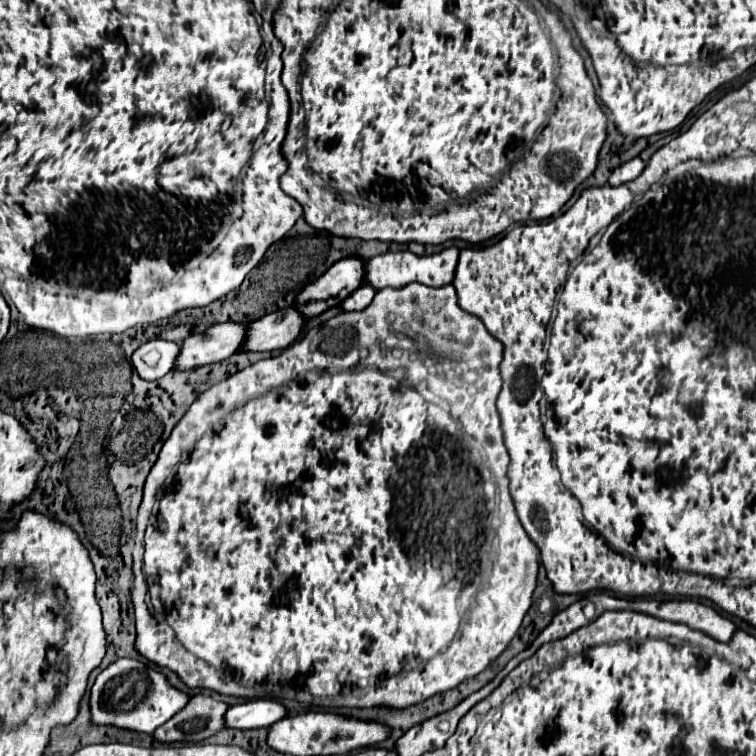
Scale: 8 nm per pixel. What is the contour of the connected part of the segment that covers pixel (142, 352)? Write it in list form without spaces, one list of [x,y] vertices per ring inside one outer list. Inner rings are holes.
[[[148,340],[130,358],[134,372],[144,380],[158,380],[174,368],[180,346],[168,340]]]

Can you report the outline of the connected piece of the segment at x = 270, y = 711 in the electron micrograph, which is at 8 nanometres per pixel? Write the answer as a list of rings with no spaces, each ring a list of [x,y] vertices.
[[[254,700],[228,708],[224,726],[238,728],[238,730],[270,728],[274,722],[284,718],[284,714],[286,714],[284,706],[274,700]]]

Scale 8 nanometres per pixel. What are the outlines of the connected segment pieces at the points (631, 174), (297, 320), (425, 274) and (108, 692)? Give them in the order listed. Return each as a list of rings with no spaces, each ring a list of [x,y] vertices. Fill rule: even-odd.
[[[632,158],[630,162],[626,162],[626,164],[618,166],[618,168],[612,172],[612,176],[610,176],[608,184],[610,184],[610,186],[626,184],[626,182],[630,182],[630,180],[638,178],[642,170],[644,170],[644,162],[642,162],[640,158]]]
[[[284,308],[276,310],[272,314],[262,316],[260,320],[254,320],[248,324],[246,342],[242,344],[240,352],[272,352],[272,350],[284,350],[288,348],[302,332],[304,328],[304,316],[296,308]]]
[[[448,248],[448,250],[442,250],[440,254],[434,254],[434,256],[416,256],[408,250],[402,250],[402,252],[386,252],[386,254],[380,254],[380,256],[374,256],[370,258],[370,262],[366,262],[366,278],[362,280],[362,286],[350,294],[342,304],[340,308],[344,312],[350,312],[350,310],[362,310],[366,308],[374,294],[386,286],[392,286],[392,288],[402,288],[410,282],[420,282],[420,284],[426,284],[426,286],[446,286],[446,284],[452,284],[454,280],[454,270],[456,270],[456,264],[458,264],[458,248]]]
[[[122,658],[98,674],[90,690],[90,720],[94,724],[118,726],[132,732],[152,734],[158,726],[162,726],[176,712],[180,712],[188,700],[190,696],[170,686],[164,674],[146,668],[138,660]]]

